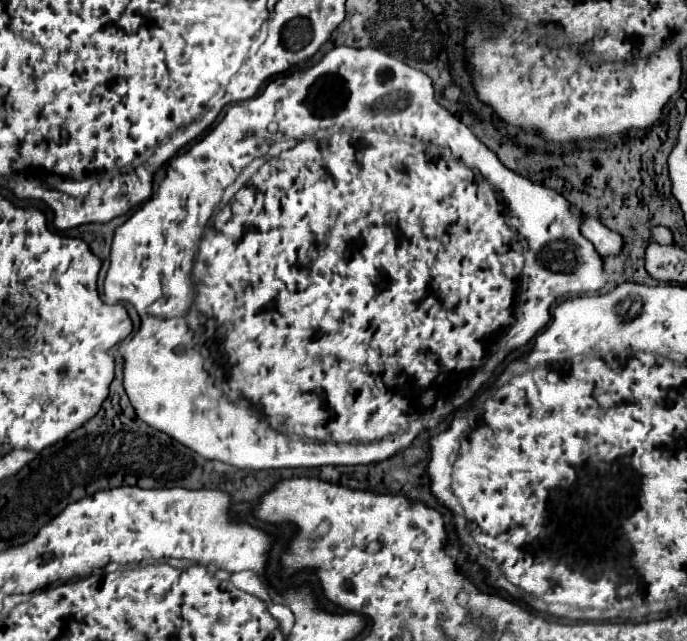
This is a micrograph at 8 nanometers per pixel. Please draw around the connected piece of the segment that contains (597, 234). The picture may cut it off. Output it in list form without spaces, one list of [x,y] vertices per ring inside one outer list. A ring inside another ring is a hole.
[[[581,216],[581,234],[595,246],[601,256],[619,254],[623,248],[623,240],[617,232],[611,232],[607,226],[601,224],[599,218]]]

